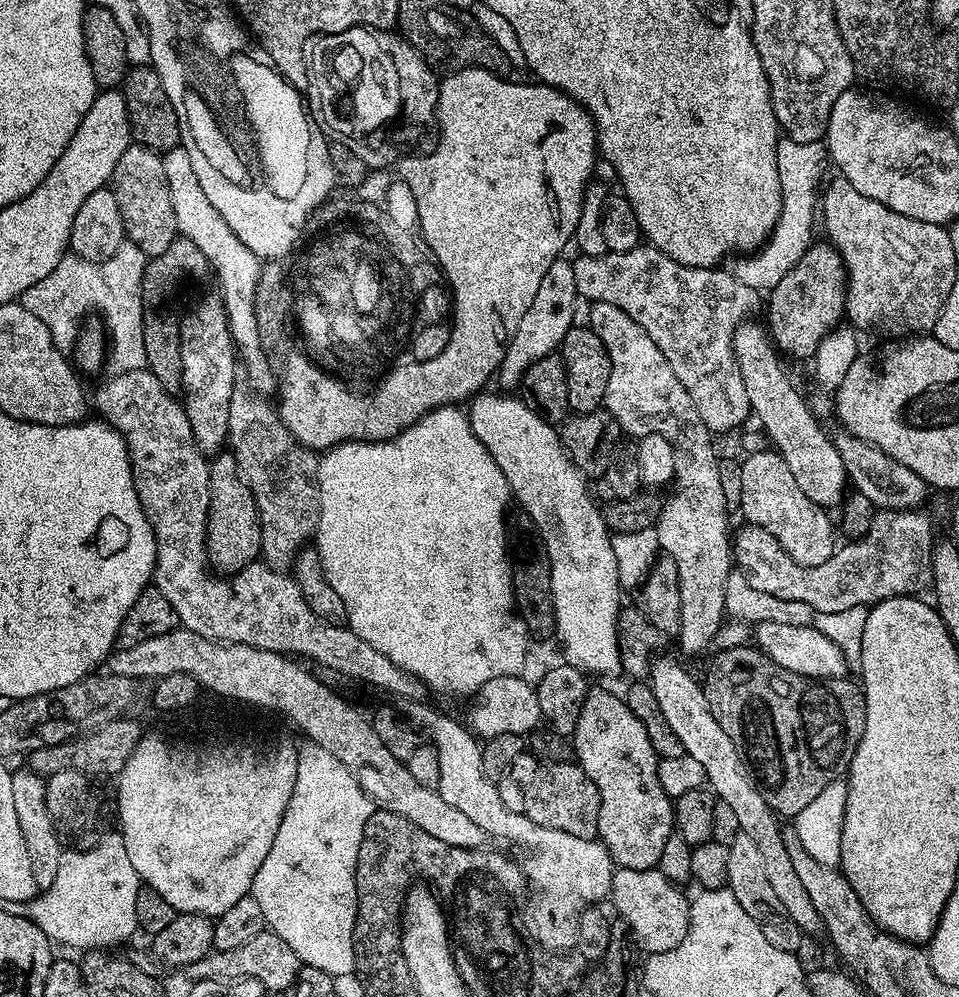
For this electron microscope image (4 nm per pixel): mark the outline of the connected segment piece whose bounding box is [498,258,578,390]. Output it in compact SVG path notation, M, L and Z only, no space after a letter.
M561 258L552 263L550 270L546 270L542 282L538 285L538 294L534 294L534 302L530 302L530 310L522 314L518 330L508 339L498 369L498 380L500 376L500 384L504 387L501 389L515 389L531 364L553 355L559 349L566 334L574 327L572 315L576 312L576 303L578 297L574 286L572 260Z

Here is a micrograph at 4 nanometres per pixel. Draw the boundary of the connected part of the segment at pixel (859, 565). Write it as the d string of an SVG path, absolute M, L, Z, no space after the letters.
M893 508L877 511L870 522L870 530L862 538L844 542L822 566L802 566L794 562L782 546L766 530L755 526L744 526L740 533L734 536L734 564L743 572L746 582L754 586L754 590L762 590L779 600L786 602L806 602L813 613L848 612L851 608L863 609L886 598L895 596L916 596L923 588L927 589L932 582L932 520L924 510L907 508L899 512Z

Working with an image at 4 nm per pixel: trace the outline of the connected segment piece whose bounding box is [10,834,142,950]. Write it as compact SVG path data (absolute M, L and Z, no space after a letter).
M112 834L101 844L88 848L85 852L65 850L62 854L62 866L58 866L58 878L54 878L51 887L45 889L42 895L37 894L25 905L11 905L10 911L15 916L24 915L27 920L32 920L42 930L42 934L46 934L57 945L65 944L68 948L84 948L83 950L104 950L109 947L107 944L120 944L132 935L137 935L136 903L141 886L140 875L130 863L130 854L126 854L124 840L120 835Z

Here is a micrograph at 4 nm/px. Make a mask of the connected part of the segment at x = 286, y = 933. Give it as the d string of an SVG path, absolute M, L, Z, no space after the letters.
M311 742L305 743L305 745L305 748L301 747L298 752L298 778L294 786L294 794L288 803L288 809L274 840L274 846L270 846L270 854L266 854L266 862L262 862L258 874L254 878L250 894L256 899L258 906L262 906L265 925L274 934L278 934L278 938L282 938L298 954L303 965L322 970L334 978L341 978L340 976L353 975L356 972L356 943L352 937L356 929L356 863L358 862L358 846L362 842L366 822L372 817L374 805L372 799L366 795L362 786L357 782L355 774L346 766L342 766L342 762L338 762L338 758L334 758L334 754L322 750L317 744Z

